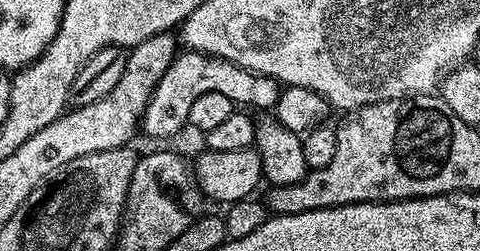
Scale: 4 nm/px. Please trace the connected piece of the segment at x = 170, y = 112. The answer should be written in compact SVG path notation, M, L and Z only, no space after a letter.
M183 50L176 55L175 61L161 74L161 82L153 90L151 100L147 103L147 111L141 121L142 131L148 132L155 140L167 140L170 136L178 134L182 128L188 127L187 115L189 106L201 98L201 94L225 94L225 98L232 100L237 106L274 109L281 91L279 81L272 80L270 76L262 76L250 72L248 68L241 67L219 56L206 56L203 52Z

